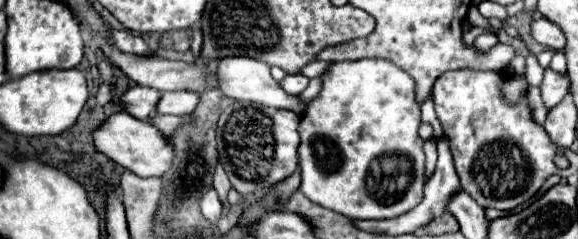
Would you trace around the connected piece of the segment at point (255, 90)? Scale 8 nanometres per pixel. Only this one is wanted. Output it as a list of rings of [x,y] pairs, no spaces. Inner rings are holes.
[[[235,56],[229,60],[219,60],[217,64],[217,76],[221,82],[221,90],[225,96],[233,98],[233,100],[245,100],[245,102],[255,102],[255,104],[265,104],[265,106],[273,106],[273,108],[283,108],[283,110],[291,110],[297,116],[303,116],[307,112],[307,102],[301,100],[299,96],[287,94],[269,74],[269,66],[261,64],[259,60],[247,58],[247,56]]]

